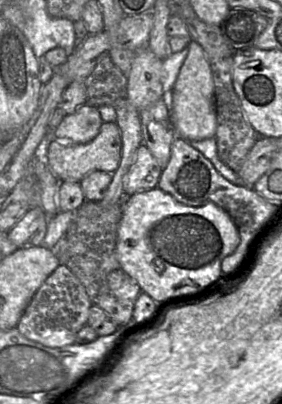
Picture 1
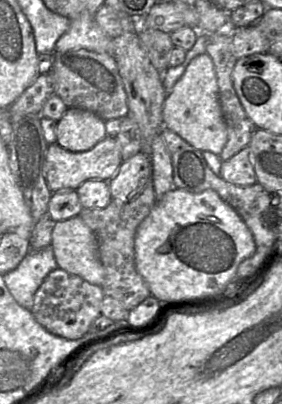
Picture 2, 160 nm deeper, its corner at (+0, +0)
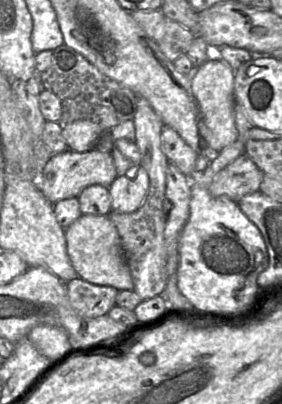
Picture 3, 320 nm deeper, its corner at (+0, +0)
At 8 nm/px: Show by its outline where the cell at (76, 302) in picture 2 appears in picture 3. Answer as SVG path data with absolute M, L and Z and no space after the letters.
M79 277L66 283L71 306L84 318L107 315L116 304L118 290L110 286L89 283Z

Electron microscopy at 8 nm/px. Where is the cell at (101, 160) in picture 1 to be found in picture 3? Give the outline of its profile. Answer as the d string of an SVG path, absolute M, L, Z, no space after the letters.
M95 148L82 153L67 149L50 156L38 176L38 186L45 198L55 204L60 200L78 197L85 188L92 185L102 185L108 188L117 176L112 153L102 152Z

